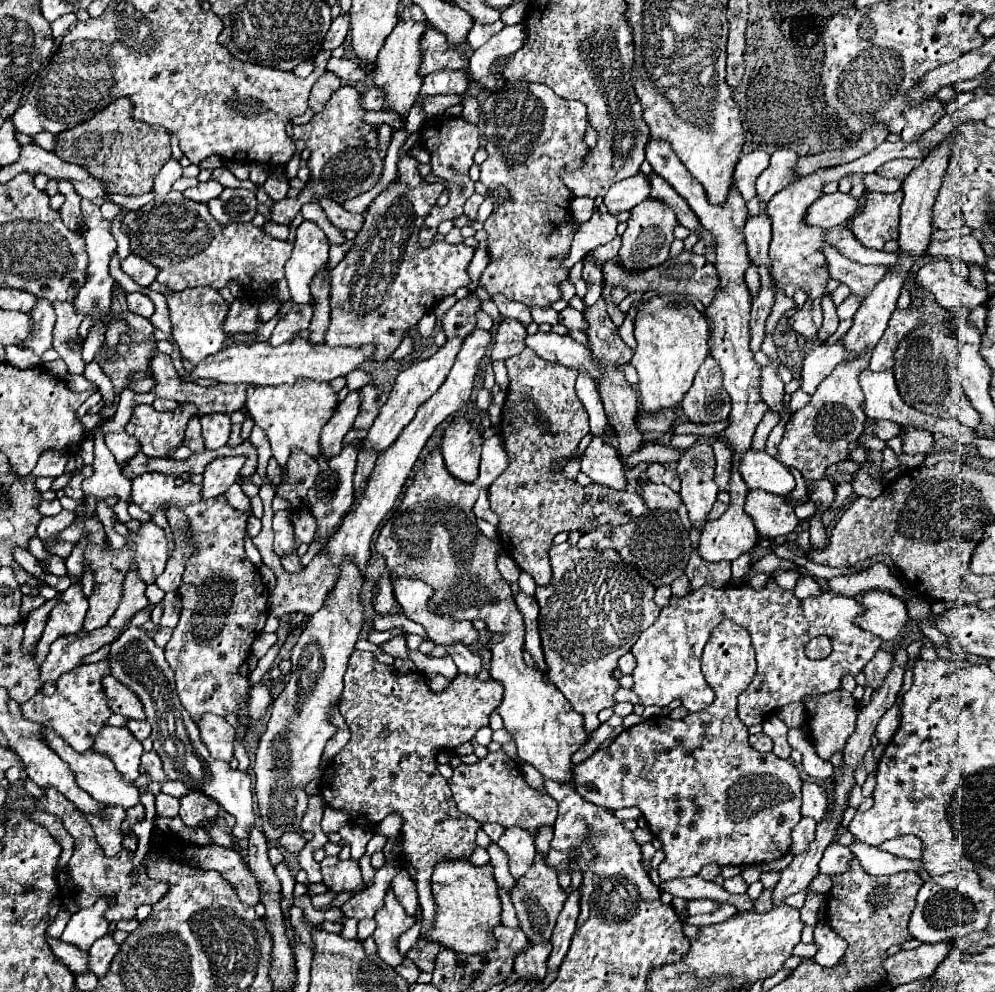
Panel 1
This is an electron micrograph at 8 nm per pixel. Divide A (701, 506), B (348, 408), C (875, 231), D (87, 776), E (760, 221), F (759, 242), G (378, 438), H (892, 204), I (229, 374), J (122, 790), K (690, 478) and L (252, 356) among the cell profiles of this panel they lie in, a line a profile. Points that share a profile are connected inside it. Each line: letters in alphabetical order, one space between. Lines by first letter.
A K
B
C H
D J
E F
G
I L

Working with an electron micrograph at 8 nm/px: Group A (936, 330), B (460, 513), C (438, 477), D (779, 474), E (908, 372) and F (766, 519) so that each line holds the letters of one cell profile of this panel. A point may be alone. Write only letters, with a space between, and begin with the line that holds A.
A E
B C
D
F

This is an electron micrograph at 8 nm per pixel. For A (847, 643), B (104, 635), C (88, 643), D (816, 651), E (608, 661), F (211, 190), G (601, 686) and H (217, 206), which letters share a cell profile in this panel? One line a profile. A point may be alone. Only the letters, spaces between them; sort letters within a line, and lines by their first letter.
A
B C
D
E G
F
H

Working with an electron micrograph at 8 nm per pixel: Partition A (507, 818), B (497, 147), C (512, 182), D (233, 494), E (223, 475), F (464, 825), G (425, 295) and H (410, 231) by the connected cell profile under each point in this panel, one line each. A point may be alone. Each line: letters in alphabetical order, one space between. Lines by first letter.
A
B C
D
E
F
G H

